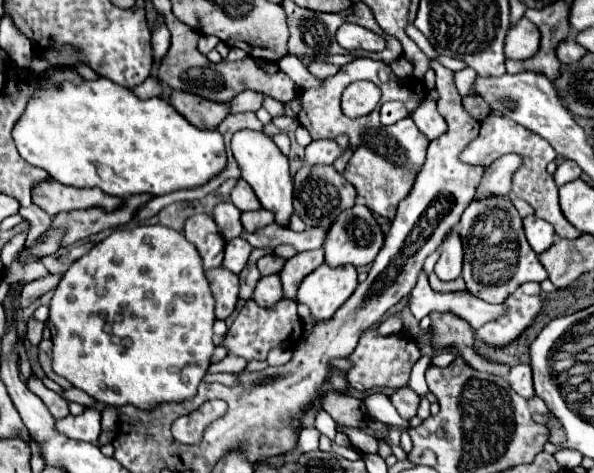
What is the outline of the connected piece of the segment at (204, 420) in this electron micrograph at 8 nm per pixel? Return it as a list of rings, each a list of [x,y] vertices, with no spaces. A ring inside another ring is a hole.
[[[212,400],[212,402],[204,402],[196,412],[178,418],[172,424],[174,440],[178,440],[182,444],[200,444],[204,430],[214,420],[224,416],[226,408],[228,408],[228,404],[224,404],[224,400]]]

